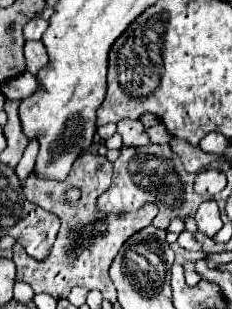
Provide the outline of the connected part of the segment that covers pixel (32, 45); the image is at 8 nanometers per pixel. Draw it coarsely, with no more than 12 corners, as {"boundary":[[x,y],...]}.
{"boundary":[[41,41],[25,43],[29,73],[47,65],[47,51]]}

